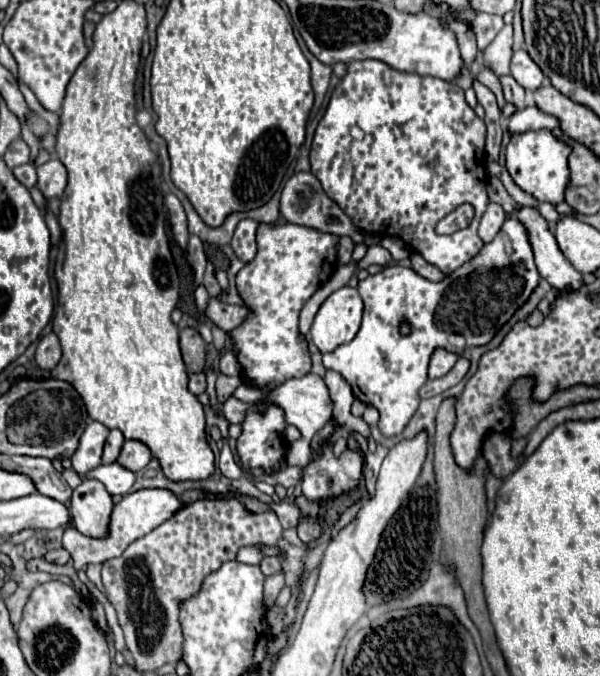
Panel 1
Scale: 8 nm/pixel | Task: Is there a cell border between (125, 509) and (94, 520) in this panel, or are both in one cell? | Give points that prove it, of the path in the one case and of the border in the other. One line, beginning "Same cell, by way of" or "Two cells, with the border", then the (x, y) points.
Two cells, with the border (70, 524), (74, 525), (78, 532), (81, 532), (86, 536), (91, 536), (94, 538), (107, 536), (109, 532), (110, 516), (114, 504)

